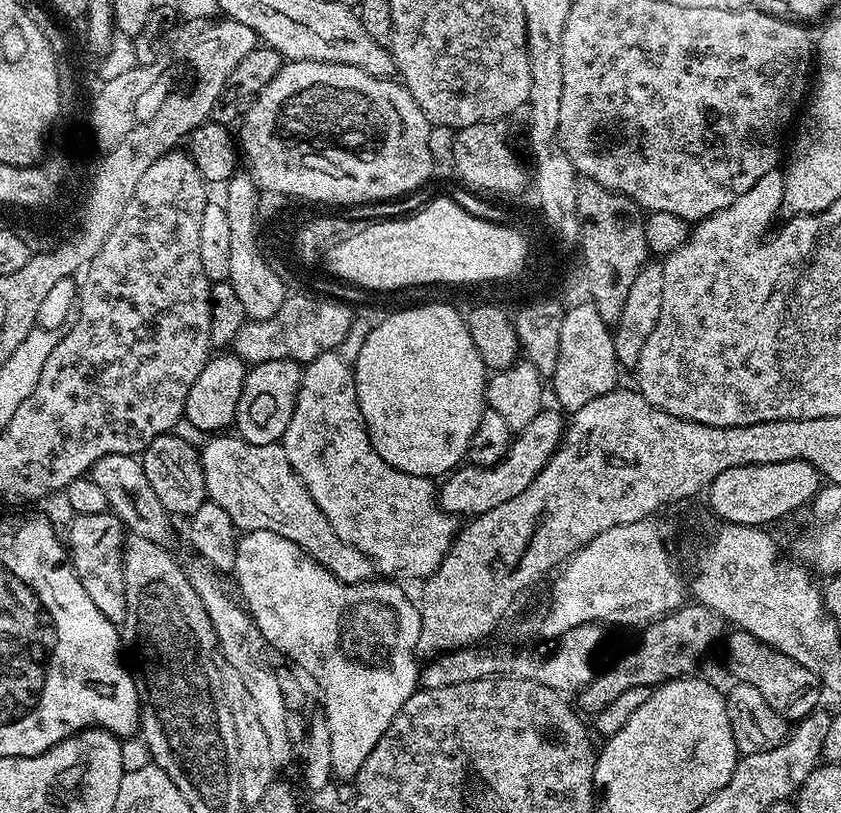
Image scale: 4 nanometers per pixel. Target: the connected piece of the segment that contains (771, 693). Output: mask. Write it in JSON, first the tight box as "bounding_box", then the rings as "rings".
{"bounding_box":[728,631,822,722],"rings":[[[733,631],[733,636],[728,640],[728,668],[736,675],[735,679],[741,684],[754,686],[762,698],[775,712],[782,714],[789,722],[799,722],[805,716],[817,711],[822,693],[820,677],[816,676],[806,666],[794,662],[794,658],[786,658],[778,650],[758,642],[754,634],[749,632]]]}

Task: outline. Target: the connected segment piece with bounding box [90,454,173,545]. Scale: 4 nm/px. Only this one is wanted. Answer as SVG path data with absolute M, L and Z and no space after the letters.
M106 454L106 458L98 458L98 462L94 462L90 475L106 494L111 512L124 523L125 529L131 535L150 538L155 544L169 543L168 535L172 532L171 522L173 523L170 513L162 506L162 502L158 502L158 494L154 494L136 456Z

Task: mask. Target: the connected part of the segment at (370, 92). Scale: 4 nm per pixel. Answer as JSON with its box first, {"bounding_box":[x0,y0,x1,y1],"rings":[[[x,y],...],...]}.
{"bounding_box":[238,60,434,204],"rings":[[[301,60],[299,61],[298,68],[300,68],[300,73],[297,76],[291,76],[288,70],[281,70],[279,74],[276,75],[275,80],[271,80],[268,85],[265,86],[263,92],[259,96],[255,97],[245,116],[242,128],[240,130],[240,136],[238,132],[238,138],[240,141],[241,151],[246,152],[260,152],[260,168],[268,176],[284,176],[284,184],[277,183],[275,185],[275,190],[280,194],[284,194],[289,198],[295,198],[297,196],[300,200],[313,200],[316,204],[368,204],[371,200],[392,200],[395,196],[404,196],[407,192],[412,192],[415,188],[420,188],[428,179],[432,176],[432,132],[434,132],[433,125],[428,123],[426,114],[422,114],[422,106],[418,106],[418,102],[414,102],[414,98],[410,94],[410,90],[404,87],[403,83],[396,78],[385,78],[382,76],[375,76],[374,74],[366,74],[366,70],[362,70],[358,66],[346,66],[345,64],[335,64],[334,62],[318,62],[317,60]]]}

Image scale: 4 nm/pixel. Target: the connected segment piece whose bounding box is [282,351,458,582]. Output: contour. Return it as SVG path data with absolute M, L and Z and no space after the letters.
M339 351L327 352L303 365L294 414L290 418L290 426L286 426L282 443L286 458L290 458L290 466L294 466L298 478L306 490L310 490L310 498L318 502L318 510L326 514L326 522L334 526L334 534L338 534L342 542L366 554L381 577L392 582L423 582L436 573L456 539L457 517L440 507L437 485L429 477L394 470L378 458L358 406L353 365L341 358Z

